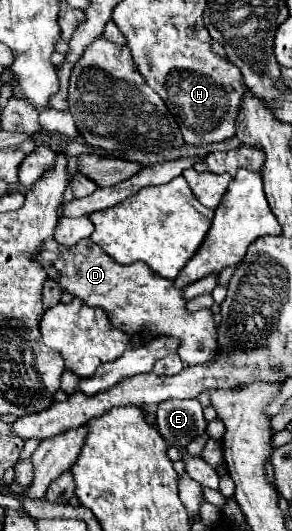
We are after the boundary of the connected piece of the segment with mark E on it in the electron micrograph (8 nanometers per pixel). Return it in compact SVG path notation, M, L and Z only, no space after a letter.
M166 399L156 411L158 431L166 441L188 445L206 431L202 405L198 399Z

